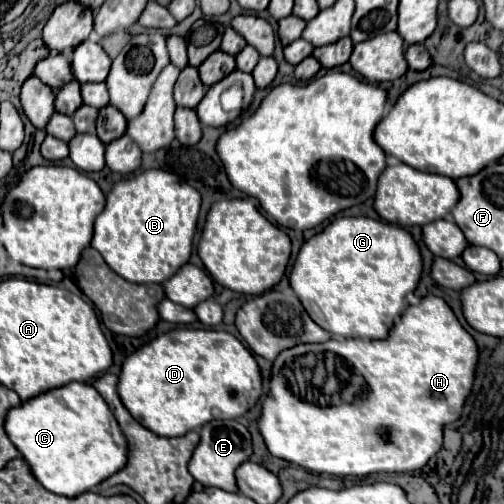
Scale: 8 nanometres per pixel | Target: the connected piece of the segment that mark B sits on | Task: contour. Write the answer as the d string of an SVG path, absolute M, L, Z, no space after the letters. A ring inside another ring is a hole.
M145 170L117 182L107 194L107 206L95 220L91 246L101 252L119 276L141 284L161 284L189 262L199 210L201 194L177 174Z

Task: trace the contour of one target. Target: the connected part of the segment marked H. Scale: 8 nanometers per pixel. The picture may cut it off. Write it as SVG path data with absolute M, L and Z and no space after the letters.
M427 296L417 306L409 306L405 314L401 316L401 322L397 322L385 340L329 340L325 344L301 344L295 348L289 348L277 356L273 362L273 380L271 380L271 392L263 400L263 414L259 418L259 430L265 438L265 444L269 452L277 458L283 458L291 464L297 464L305 470L319 472L319 474L331 474L331 476L367 476L375 472L413 472L423 468L439 450L443 448L443 428L455 420L461 418L463 404L469 398L475 382L475 372L479 364L479 346L473 340L473 336L463 328L451 306L439 298L439 296Z

